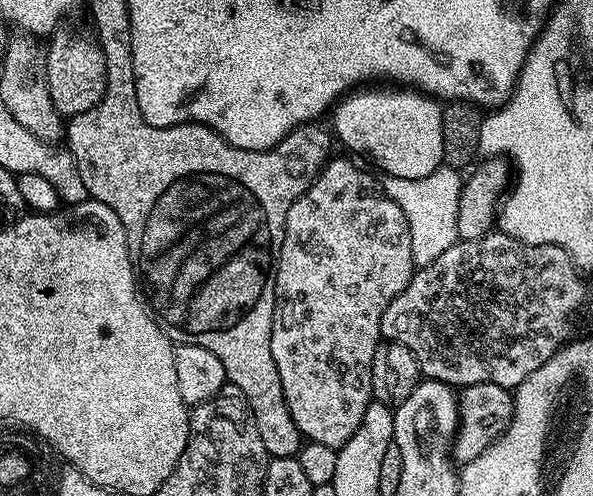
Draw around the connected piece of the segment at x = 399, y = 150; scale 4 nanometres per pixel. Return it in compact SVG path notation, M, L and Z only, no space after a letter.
M372 86L367 90L352 90L331 109L335 137L350 150L368 156L387 176L422 178L443 165L441 101L411 86Z

